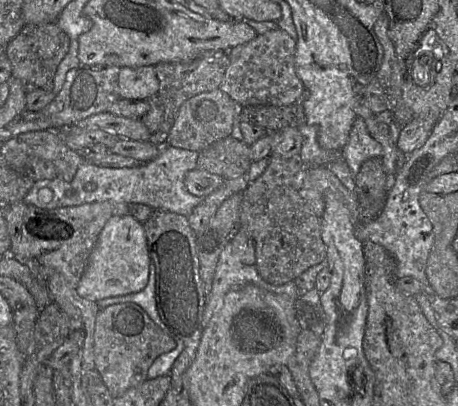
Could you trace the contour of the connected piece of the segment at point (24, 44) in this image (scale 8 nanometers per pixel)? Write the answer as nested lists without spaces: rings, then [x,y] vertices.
[[[57,23],[25,26],[5,46],[5,54],[12,68],[12,76],[20,80],[26,93],[36,89],[53,90],[54,76],[69,51],[70,39]]]

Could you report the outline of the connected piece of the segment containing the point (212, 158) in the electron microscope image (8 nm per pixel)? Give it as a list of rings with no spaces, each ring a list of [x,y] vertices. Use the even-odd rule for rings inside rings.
[[[232,135],[200,151],[196,168],[232,179],[246,175],[250,164],[250,146]]]

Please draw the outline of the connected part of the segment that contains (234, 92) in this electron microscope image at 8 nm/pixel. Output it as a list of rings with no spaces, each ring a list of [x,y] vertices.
[[[277,28],[228,51],[229,66],[219,89],[240,107],[293,106],[304,94],[304,86],[295,67],[296,41]]]

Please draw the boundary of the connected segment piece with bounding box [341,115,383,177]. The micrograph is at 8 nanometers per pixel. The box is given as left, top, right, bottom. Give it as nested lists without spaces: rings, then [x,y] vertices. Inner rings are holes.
[[[357,115],[349,132],[347,144],[341,150],[341,157],[355,177],[361,165],[370,158],[380,158],[383,148],[368,133],[365,121]]]

